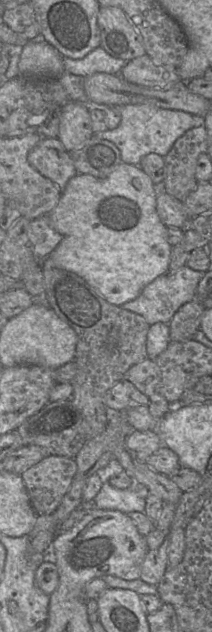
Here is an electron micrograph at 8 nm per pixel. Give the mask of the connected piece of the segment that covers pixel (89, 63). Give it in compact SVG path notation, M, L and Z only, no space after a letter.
M100 46L82 59L63 58L63 65L66 72L84 78L95 73L118 75L127 63L122 59L110 56Z

